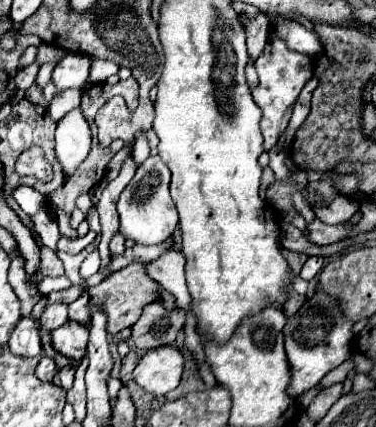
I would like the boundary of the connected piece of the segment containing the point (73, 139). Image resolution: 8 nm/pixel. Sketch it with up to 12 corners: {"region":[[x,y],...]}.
{"region":[[81,110],[57,122],[55,158],[71,176],[91,150]]}

